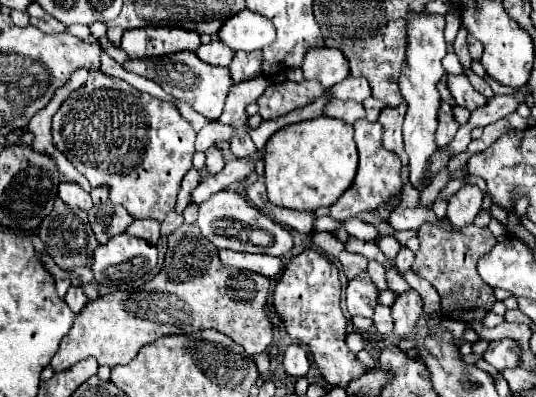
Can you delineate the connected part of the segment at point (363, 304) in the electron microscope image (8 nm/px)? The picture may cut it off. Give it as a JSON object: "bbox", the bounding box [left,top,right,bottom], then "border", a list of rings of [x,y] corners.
{"bbox":[346,271,380,317],"border":[[[362,271],[358,277],[354,277],[348,283],[346,289],[346,305],[350,315],[362,315],[362,317],[372,317],[374,309],[378,305],[380,289],[372,283],[370,275]]]}

